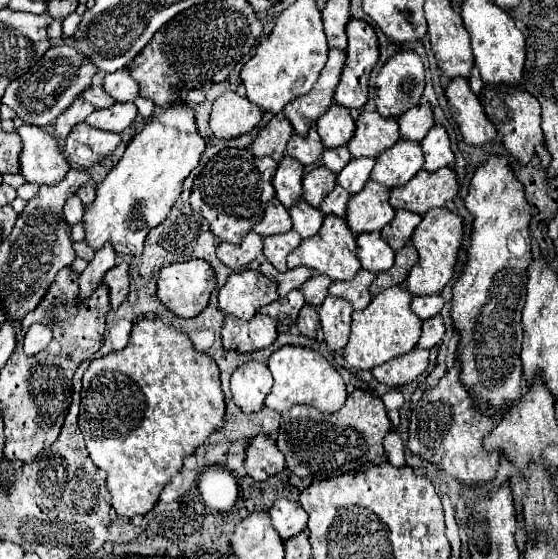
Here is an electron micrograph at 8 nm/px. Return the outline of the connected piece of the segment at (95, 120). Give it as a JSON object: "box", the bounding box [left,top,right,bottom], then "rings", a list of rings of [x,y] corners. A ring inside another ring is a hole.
{"box":[88,102,138,134],"rings":[[[126,102],[126,104],[114,104],[108,110],[96,110],[94,114],[88,116],[88,124],[106,132],[116,132],[122,134],[128,126],[132,126],[132,122],[138,116],[138,108],[134,102]]]}

